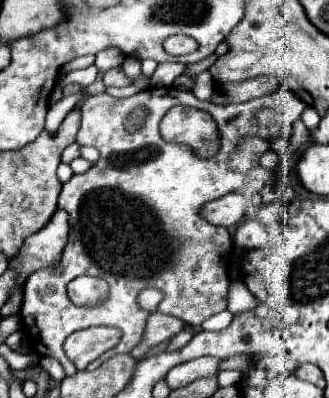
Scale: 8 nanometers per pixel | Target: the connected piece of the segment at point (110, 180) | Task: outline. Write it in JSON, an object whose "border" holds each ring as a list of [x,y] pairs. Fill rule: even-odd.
{"border":[[[174,86],[146,88],[122,100],[116,100],[104,92],[88,96],[82,102],[82,126],[76,142],[98,148],[100,160],[86,174],[76,174],[62,186],[58,206],[70,214],[68,244],[64,246],[54,268],[42,268],[30,274],[24,286],[20,314],[24,318],[26,332],[38,342],[38,354],[60,360],[66,376],[74,376],[78,368],[66,358],[62,342],[72,332],[92,326],[116,326],[122,330],[122,340],[116,348],[88,364],[86,370],[96,370],[110,356],[120,352],[132,352],[142,342],[148,320],[148,312],[136,302],[144,288],[158,288],[164,292],[164,298],[156,310],[180,320],[206,320],[226,310],[230,280],[228,258],[234,244],[224,226],[210,224],[200,212],[206,202],[228,192],[240,192],[250,200],[248,210],[251,209],[251,213],[258,212],[268,204],[276,204],[276,224],[280,224],[284,202],[285,206],[296,202],[293,189],[284,186],[291,172],[283,173],[280,166],[276,170],[262,168],[258,160],[258,166],[248,172],[236,172],[230,168],[230,158],[236,146],[248,134],[260,134],[260,128],[252,126],[250,122],[252,114],[254,124],[272,126],[278,122],[278,112],[274,108],[286,108],[284,118],[298,122],[308,106],[286,86],[280,86],[270,96],[228,106],[202,102],[192,92],[176,90]],[[136,104],[146,104],[150,112],[144,120],[144,126],[130,134],[124,130],[124,120],[136,108]],[[176,104],[194,104],[194,108],[210,112],[210,116],[216,120],[220,132],[220,150],[214,154],[214,158],[198,158],[194,150],[162,140],[158,132],[160,118]],[[82,274],[98,276],[108,282],[110,290],[102,302],[94,306],[74,306],[70,302],[66,286],[70,280]]]}

